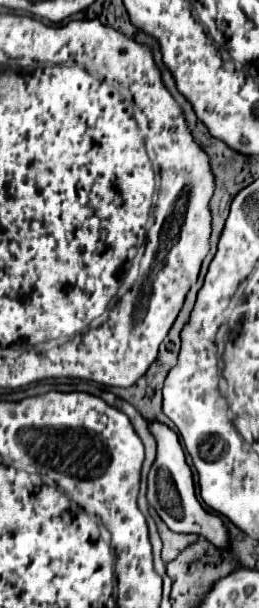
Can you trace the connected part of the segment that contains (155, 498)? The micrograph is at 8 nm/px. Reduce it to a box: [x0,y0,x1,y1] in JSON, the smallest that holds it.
[147,422,227,548]

